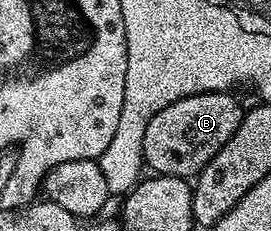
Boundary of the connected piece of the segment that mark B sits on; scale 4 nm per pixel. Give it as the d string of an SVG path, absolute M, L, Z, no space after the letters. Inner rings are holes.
M231 91L199 92L178 102L170 102L166 110L158 110L158 114L154 114L154 118L150 118L146 126L146 138L142 138L143 163L147 167L149 164L152 167L151 171L157 176L195 177L204 169L206 162L210 162L210 158L214 158L214 154L218 154L218 150L222 150L222 146L230 142L230 134L234 134L234 130L238 130L242 122L246 111L245 105L240 105L232 96L235 95Z

